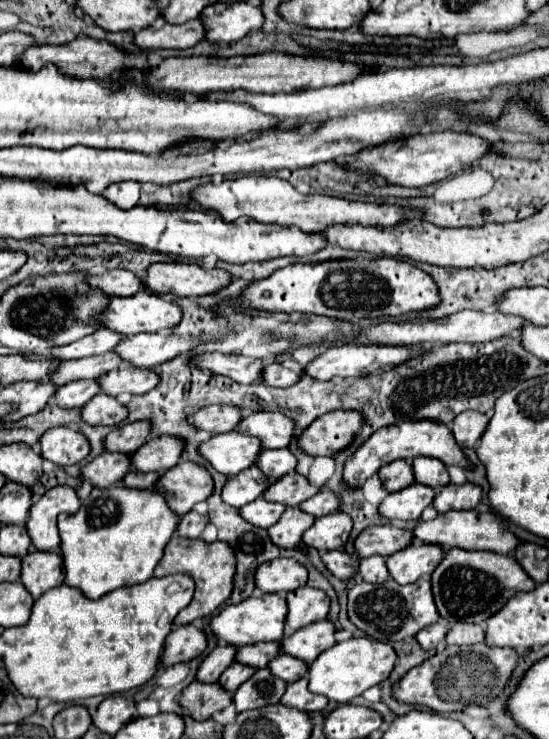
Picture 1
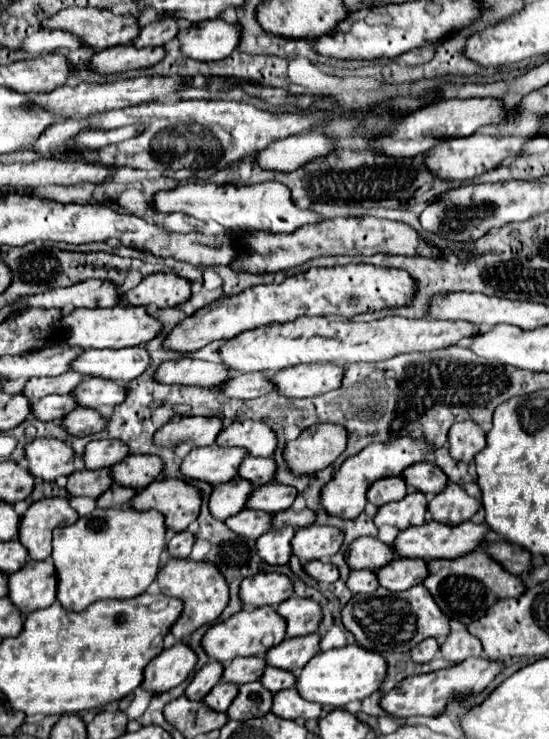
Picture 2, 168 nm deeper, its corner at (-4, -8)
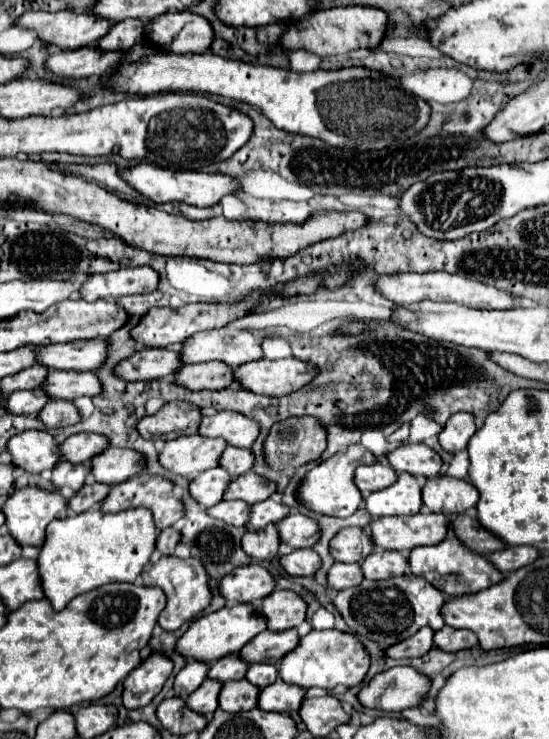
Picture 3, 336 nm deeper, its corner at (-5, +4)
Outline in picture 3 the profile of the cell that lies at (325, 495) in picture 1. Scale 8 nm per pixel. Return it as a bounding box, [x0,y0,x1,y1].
[248,498,290,530]

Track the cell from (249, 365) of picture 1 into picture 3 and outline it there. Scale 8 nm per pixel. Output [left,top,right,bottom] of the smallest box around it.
[116,348,184,380]

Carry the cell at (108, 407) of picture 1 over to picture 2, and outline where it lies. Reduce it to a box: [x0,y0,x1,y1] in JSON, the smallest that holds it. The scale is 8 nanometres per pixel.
[61,408,105,436]

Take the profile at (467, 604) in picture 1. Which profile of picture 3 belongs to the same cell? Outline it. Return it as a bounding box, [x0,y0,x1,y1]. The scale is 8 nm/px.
[410,534,504,596]

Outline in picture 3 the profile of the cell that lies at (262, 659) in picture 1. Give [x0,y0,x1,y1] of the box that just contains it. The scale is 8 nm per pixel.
[208,654,250,682]

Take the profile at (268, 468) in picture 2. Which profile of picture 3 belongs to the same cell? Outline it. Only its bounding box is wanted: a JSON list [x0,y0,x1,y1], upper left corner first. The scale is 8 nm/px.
[220,446,254,478]

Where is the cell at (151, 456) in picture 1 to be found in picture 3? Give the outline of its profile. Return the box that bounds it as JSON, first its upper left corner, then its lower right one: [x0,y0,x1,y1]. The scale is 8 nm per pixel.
[92,448,144,486]

